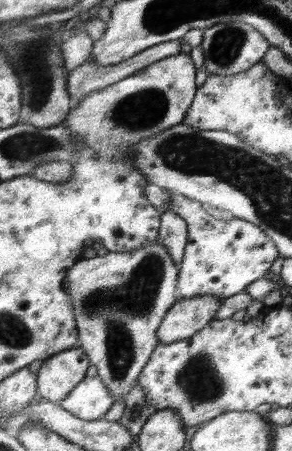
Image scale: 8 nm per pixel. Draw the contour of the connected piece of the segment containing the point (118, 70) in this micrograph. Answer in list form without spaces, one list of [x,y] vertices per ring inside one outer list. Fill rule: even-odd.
[[[180,40],[162,42],[150,49],[142,50],[137,56],[131,57],[119,65],[99,66],[89,62],[83,63],[70,73],[68,93],[73,104],[78,104],[96,90],[115,85],[115,83],[149,68],[154,62],[173,57],[177,53],[181,53]]]

